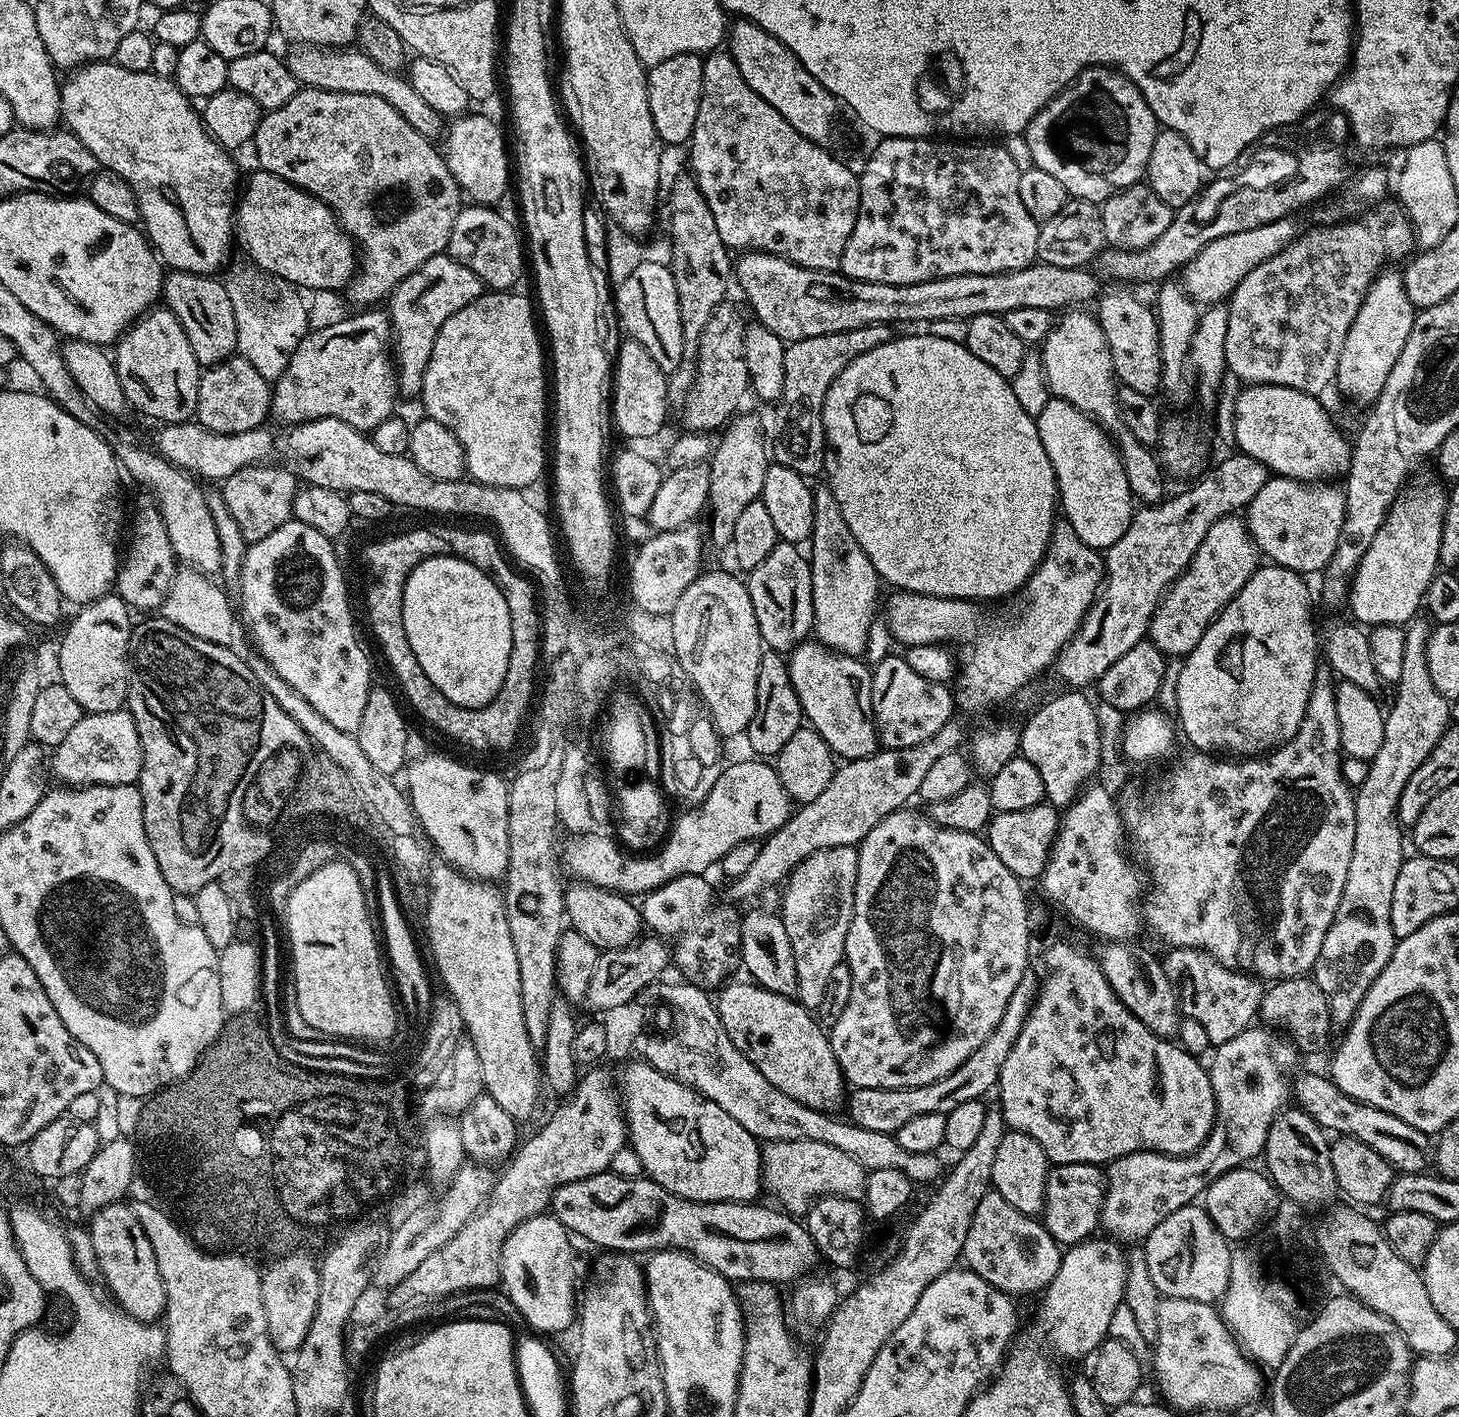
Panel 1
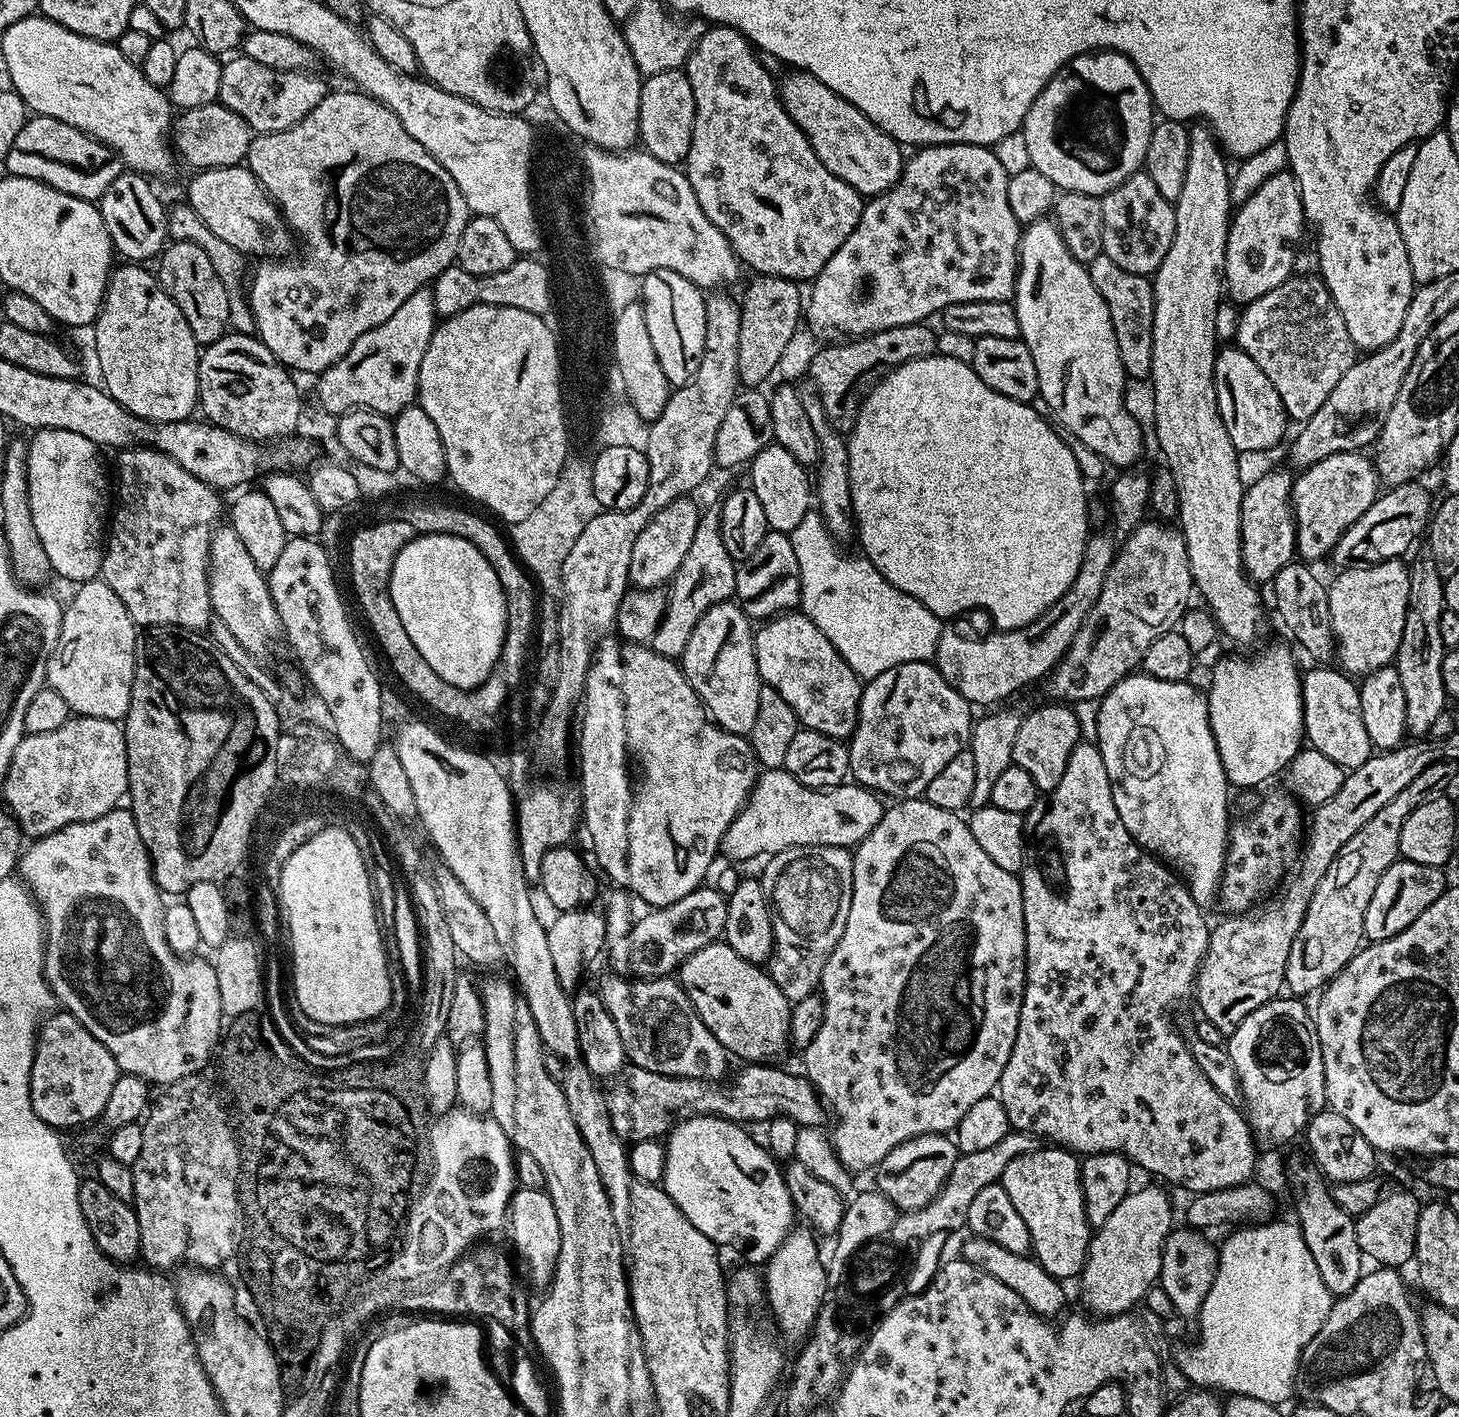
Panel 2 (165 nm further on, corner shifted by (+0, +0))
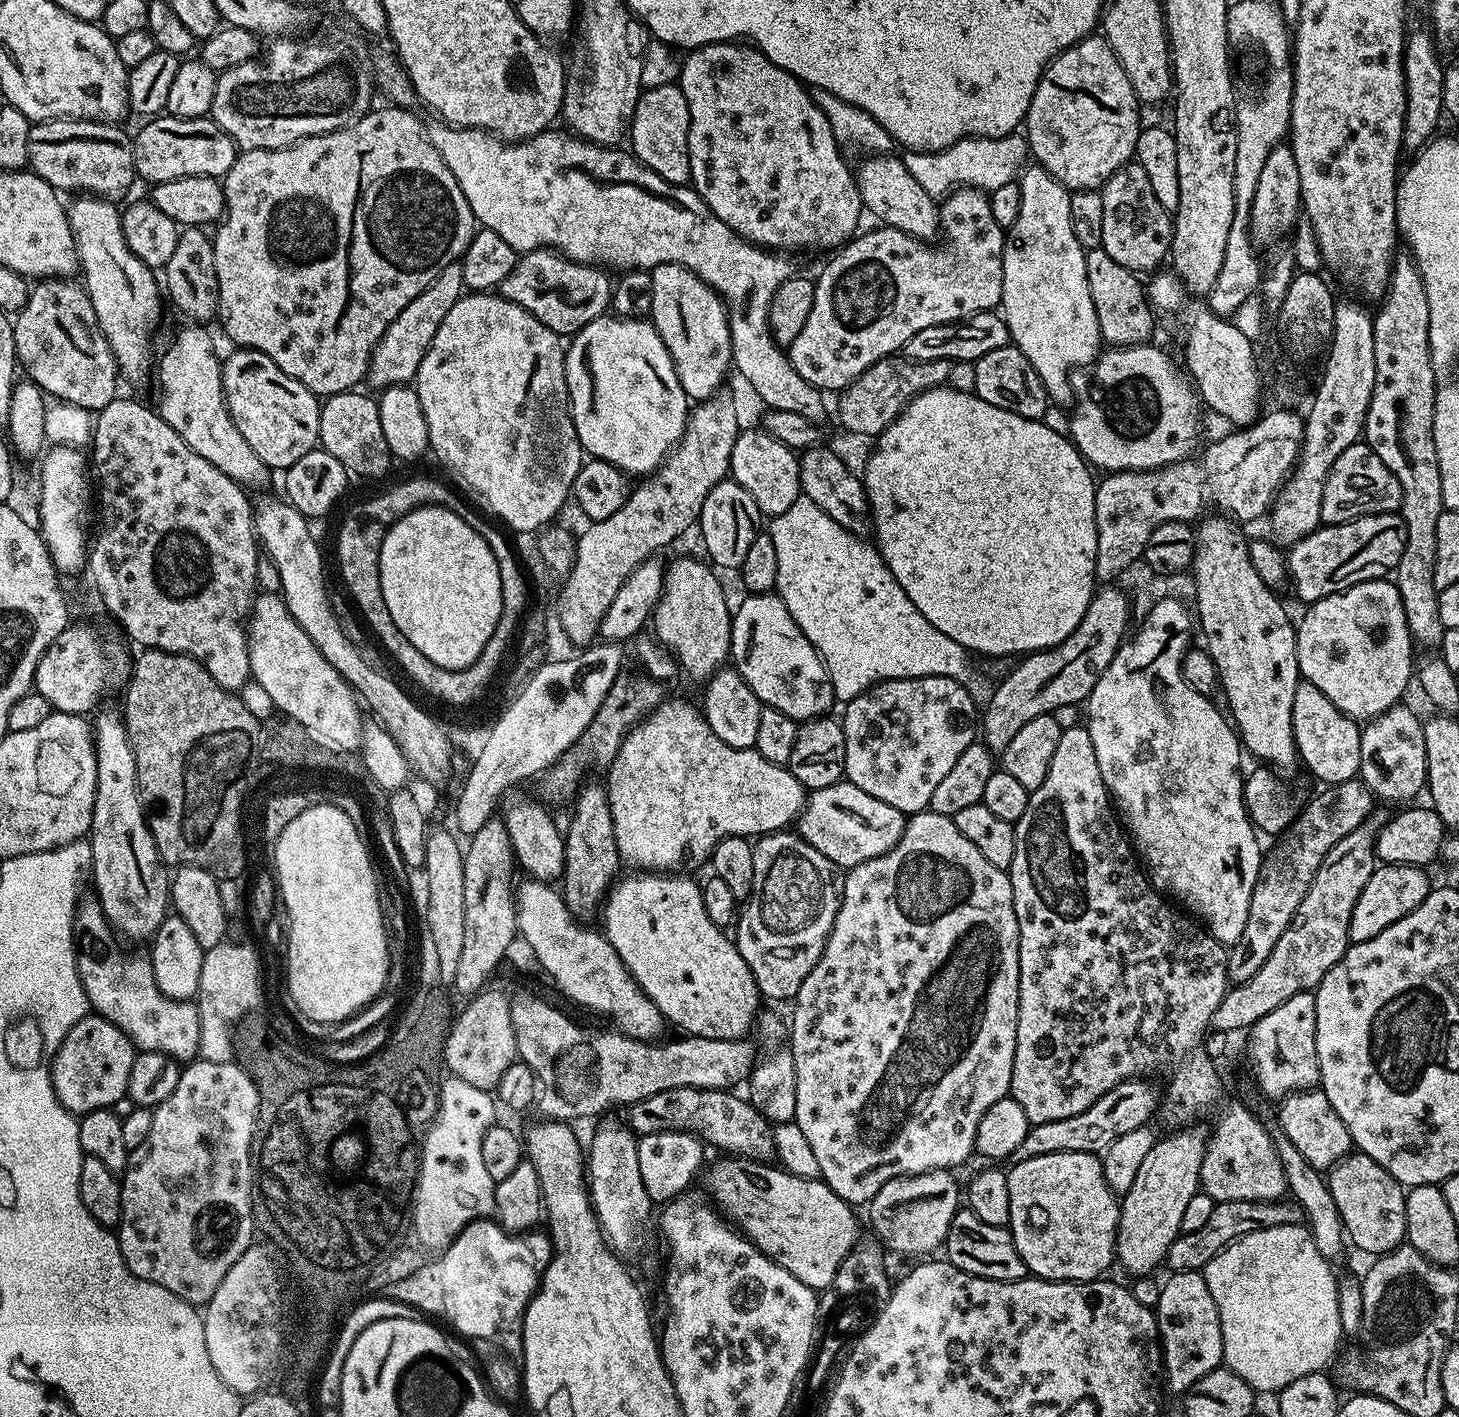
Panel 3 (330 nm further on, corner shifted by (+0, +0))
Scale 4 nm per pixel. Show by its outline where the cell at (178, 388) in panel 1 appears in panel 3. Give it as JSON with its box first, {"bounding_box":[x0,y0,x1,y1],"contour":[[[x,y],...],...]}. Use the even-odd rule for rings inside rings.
{"bounding_box":[67,198,162,384],"contour":[[[76,198],[76,200],[67,209],[68,221],[72,227],[73,233],[76,238],[76,258],[78,261],[79,271],[82,273],[84,271],[84,280],[82,279],[83,287],[88,293],[90,302],[92,303],[91,315],[94,317],[95,327],[98,329],[99,335],[104,336],[110,350],[112,351],[112,357],[116,362],[116,371],[118,373],[119,379],[121,381],[129,380],[132,384],[144,384],[148,380],[148,371],[153,371],[154,368],[154,356],[152,360],[152,335],[156,332],[156,327],[160,324],[160,296],[162,300],[162,288],[154,277],[153,269],[147,268],[144,263],[142,263],[135,254],[130,250],[130,246],[126,242],[126,238],[122,234],[122,224],[120,222],[121,209],[119,207],[115,208],[113,201],[108,198]]]}

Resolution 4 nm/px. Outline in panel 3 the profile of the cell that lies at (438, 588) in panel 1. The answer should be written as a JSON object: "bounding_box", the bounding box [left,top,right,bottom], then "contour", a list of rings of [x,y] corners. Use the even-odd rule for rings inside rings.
{"bounding_box":[380,507,502,672],"contour":[[[441,507],[414,508],[412,512],[397,520],[385,531],[380,552],[380,581],[382,582],[382,598],[386,602],[386,610],[390,610],[390,618],[394,618],[394,626],[398,626],[398,630],[402,630],[402,634],[406,634],[408,641],[414,646],[418,646],[418,650],[422,650],[422,654],[426,654],[426,658],[430,658],[430,662],[434,662],[439,668],[449,668],[455,672],[459,668],[469,668],[482,654],[486,642],[490,642],[490,638],[494,634],[494,626],[498,626],[500,621],[502,578],[498,570],[498,563],[494,560],[494,554],[491,553],[490,546],[483,538],[474,529],[471,529],[458,514],[449,509]]]}

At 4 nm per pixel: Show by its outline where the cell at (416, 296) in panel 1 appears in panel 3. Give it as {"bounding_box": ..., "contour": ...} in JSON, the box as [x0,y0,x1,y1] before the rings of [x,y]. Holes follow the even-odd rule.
{"bounding_box":[498,250,613,334],"contour":[[[552,250],[525,252],[501,281],[498,292],[510,302],[522,306],[551,332],[575,334],[592,320],[609,311],[613,285],[607,271],[591,264],[578,264]]]}

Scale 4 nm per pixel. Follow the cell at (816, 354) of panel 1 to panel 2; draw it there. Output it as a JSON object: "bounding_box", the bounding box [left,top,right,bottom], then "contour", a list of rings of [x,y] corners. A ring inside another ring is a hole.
{"bounding_box":[808,323,936,434],"contour":[[[927,323],[907,324],[906,326],[894,326],[890,330],[882,330],[881,332],[872,332],[869,336],[861,336],[859,338],[849,339],[847,342],[832,342],[824,348],[812,360],[808,372],[812,375],[811,387],[819,396],[822,406],[826,410],[826,418],[834,425],[839,432],[845,434],[851,432],[856,424],[856,419],[862,407],[862,401],[868,395],[873,384],[884,379],[893,368],[902,366],[911,360],[917,358],[926,358],[936,352],[935,331],[928,329]]]}

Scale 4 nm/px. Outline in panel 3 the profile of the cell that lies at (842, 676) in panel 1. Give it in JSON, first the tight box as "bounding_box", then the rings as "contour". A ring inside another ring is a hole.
{"bounding_box":[730,594,834,722],"contour":[[[748,594],[740,605],[735,605],[732,618],[732,647],[730,660],[736,673],[754,690],[754,694],[760,699],[761,705],[782,710],[791,720],[803,722],[813,718],[820,718],[831,704],[834,704],[832,683],[828,677],[828,671],[824,668],[824,662],[816,652],[816,648],[808,641],[806,634],[794,622],[790,610],[781,602],[775,594]]]}

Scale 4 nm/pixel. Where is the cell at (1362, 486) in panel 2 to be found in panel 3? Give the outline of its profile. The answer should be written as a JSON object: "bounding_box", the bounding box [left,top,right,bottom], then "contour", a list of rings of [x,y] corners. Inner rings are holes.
{"bounding_box":[1320,442,1402,524],"contour":[[[1357,442],[1342,450],[1342,454],[1338,454],[1332,463],[1322,494],[1320,523],[1344,524],[1347,520],[1357,520],[1360,516],[1377,516],[1383,512],[1399,513],[1401,502],[1402,486],[1398,486],[1398,478],[1386,470],[1386,462],[1374,454],[1369,444]]]}

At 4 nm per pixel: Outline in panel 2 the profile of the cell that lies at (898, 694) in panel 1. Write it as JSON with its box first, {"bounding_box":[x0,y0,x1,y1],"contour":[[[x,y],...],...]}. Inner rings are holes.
{"bounding_box":[803,660,1026,1174],"contour":[[[919,660],[906,662],[902,666],[894,666],[886,670],[886,674],[878,674],[878,678],[867,681],[860,694],[860,717],[850,737],[848,749],[849,771],[851,777],[861,787],[881,792],[883,795],[906,796],[917,800],[904,800],[901,804],[885,807],[884,817],[870,830],[866,839],[855,845],[852,865],[852,901],[850,902],[850,918],[846,918],[846,930],[842,930],[842,938],[838,938],[838,946],[826,958],[826,966],[822,970],[819,995],[824,997],[824,1017],[822,1026],[814,1034],[814,1040],[808,1048],[803,1049],[803,1075],[816,1087],[816,1091],[826,1101],[827,1107],[836,1111],[836,1125],[830,1128],[830,1139],[836,1149],[836,1157],[846,1166],[849,1172],[859,1174],[875,1169],[877,1164],[890,1154],[894,1146],[906,1142],[915,1136],[924,1134],[951,1133],[962,1122],[962,1114],[974,1106],[982,1098],[993,1095],[997,1091],[1002,1070],[1006,1070],[1006,1062],[1010,1058],[1010,1050],[1014,1046],[1014,1038],[1018,1030],[1018,1018],[1022,1010],[1024,997],[1024,971],[1026,970],[1026,922],[1024,921],[1024,899],[1020,877],[1015,872],[1002,870],[996,865],[982,846],[978,846],[974,834],[970,834],[968,821],[963,815],[942,810],[921,797],[931,779],[942,770],[943,766],[954,755],[969,747],[968,740],[973,739],[974,723],[973,705],[967,703],[942,678],[935,663]]]}

